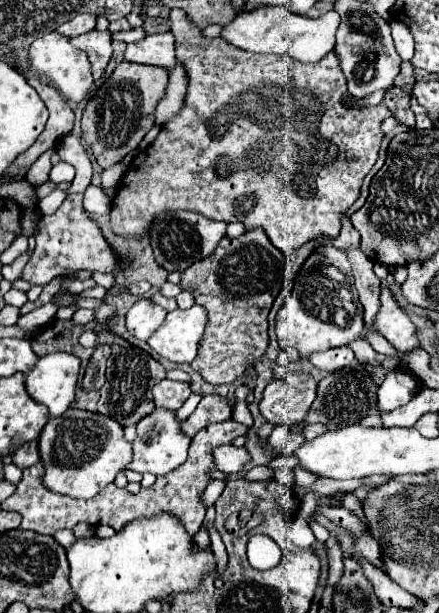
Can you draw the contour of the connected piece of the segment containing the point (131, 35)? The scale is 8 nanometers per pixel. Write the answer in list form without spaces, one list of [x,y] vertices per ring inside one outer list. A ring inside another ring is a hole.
[[[132,28],[132,30],[128,30],[128,32],[116,32],[116,34],[112,34],[114,40],[122,40],[122,42],[126,42],[126,44],[136,42],[136,40],[142,40],[144,36],[146,36],[144,28]]]

